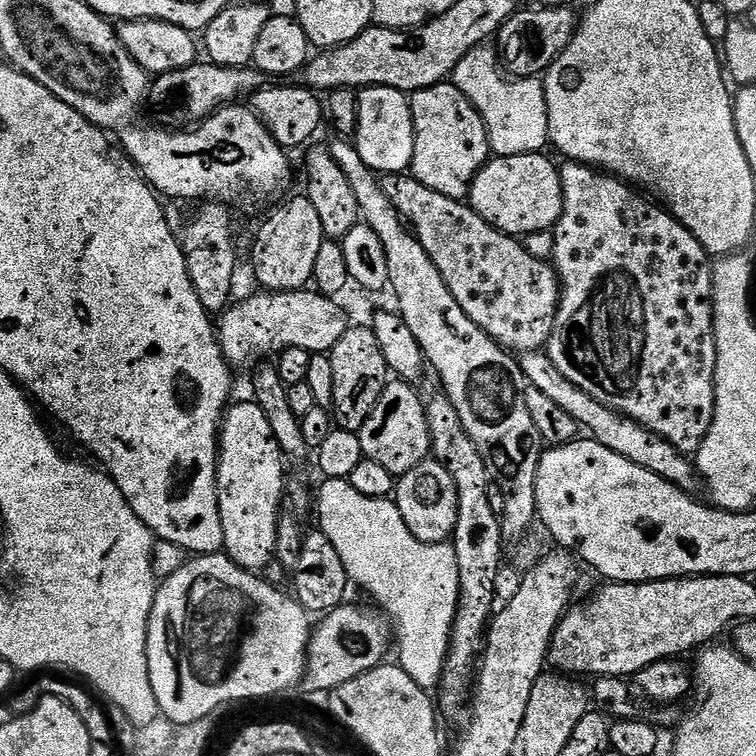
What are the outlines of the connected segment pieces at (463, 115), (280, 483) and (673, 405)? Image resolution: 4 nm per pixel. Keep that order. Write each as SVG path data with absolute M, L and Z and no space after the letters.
M451 82L411 93L414 118L414 158L410 175L422 186L461 202L468 200L472 183L490 159L488 131L470 98Z
M248 402L248 404L233 403L231 407L225 411L223 421L220 426L220 438L218 441L218 455L216 458L216 489L218 490L218 510L222 518L222 538L224 539L223 551L228 557L235 562L239 568L246 572L255 572L257 574L263 573L264 567L269 563L273 563L276 555L276 543L278 542L278 522L280 521L280 513L282 505L286 500L286 488L284 492L284 464L286 465L286 457L281 452L278 446L278 438L274 438L274 430L270 430L270 422L266 418L266 414L262 414L260 407L255 402Z
M564 162L559 165L559 169L564 205L560 221L556 223L554 229L556 241L552 244L550 263L560 279L560 305L556 311L554 328L546 349L550 362L554 362L554 366L558 366L558 371L565 378L570 378L570 382L574 382L578 390L590 394L590 398L602 402L607 408L621 412L623 416L630 417L646 430L673 444L678 451L694 454L702 446L710 430L716 405L716 327L712 313L714 264L710 259L710 253L702 246L702 242L698 242L698 238L694 238L694 234L690 234L690 230L686 230L686 226L679 224L659 203L645 198L625 181L595 168L589 168L587 164Z

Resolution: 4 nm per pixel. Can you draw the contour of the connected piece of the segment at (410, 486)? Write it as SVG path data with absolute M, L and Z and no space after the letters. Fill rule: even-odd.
M429 458L418 466L414 466L414 470L410 470L406 475L397 479L394 499L402 514L402 522L406 522L406 526L410 526L410 534L414 534L414 538L418 538L418 542L442 544L451 541L458 522L458 486L454 486L454 478L450 478L444 464L440 464L435 458Z

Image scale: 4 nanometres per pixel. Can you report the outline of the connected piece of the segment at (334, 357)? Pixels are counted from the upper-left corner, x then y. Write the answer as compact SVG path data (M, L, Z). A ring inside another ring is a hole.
M349 326L346 334L342 334L332 347L330 367L334 369L334 402L330 411L335 427L342 432L358 434L366 418L370 418L374 406L378 406L378 398L382 398L382 390L390 379L386 358L382 358L382 349L378 346L378 338L374 338L374 330L370 326Z

